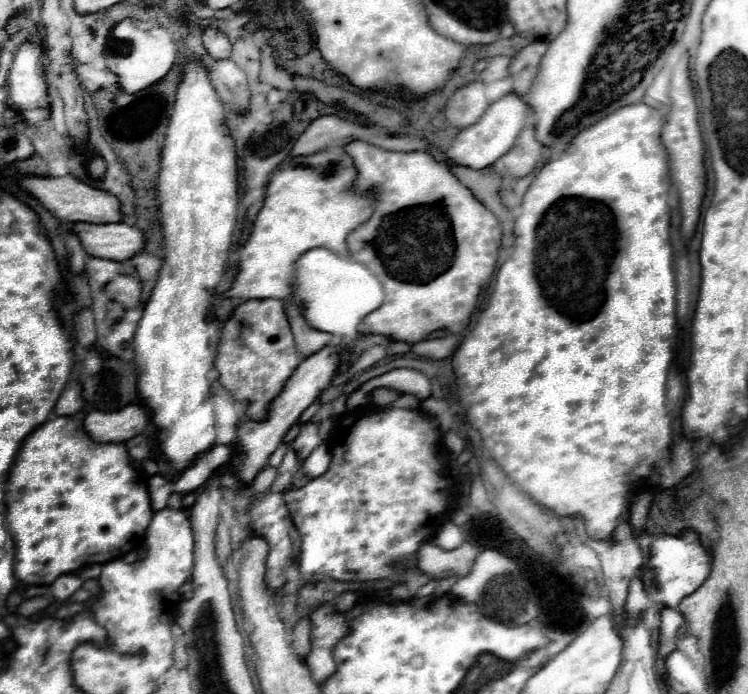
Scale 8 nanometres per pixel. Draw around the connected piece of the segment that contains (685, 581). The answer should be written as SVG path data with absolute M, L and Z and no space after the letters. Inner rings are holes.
M686 532L682 536L656 536L652 542L652 552L650 552L650 558L646 562L646 568L656 578L658 588L656 590L644 590L642 580L632 580L626 608L634 620L636 620L636 616L640 616L642 612L646 612L652 606L658 610L666 608L666 606L676 608L684 596L692 594L708 578L710 556L694 532Z

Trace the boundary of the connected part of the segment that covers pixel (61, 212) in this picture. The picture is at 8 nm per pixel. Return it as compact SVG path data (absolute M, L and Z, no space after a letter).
M64 176L64 178L24 178L22 188L30 192L34 198L38 198L56 218L64 222L90 222L90 224L110 224L110 222L122 222L124 214L120 210L120 200L106 192L98 190L74 176Z

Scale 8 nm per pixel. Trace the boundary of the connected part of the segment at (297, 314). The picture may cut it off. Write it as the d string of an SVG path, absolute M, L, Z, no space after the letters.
M288 304L286 312L288 312L288 320L292 324L292 334L294 334L300 358L308 358L332 342L332 336L328 336L326 332L316 332L312 328L308 328L308 324L302 318L302 312L294 304Z

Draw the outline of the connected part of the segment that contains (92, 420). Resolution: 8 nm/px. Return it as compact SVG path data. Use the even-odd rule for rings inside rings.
M128 404L114 412L90 410L84 418L84 428L92 440L104 442L128 442L142 434L148 426L148 414L138 404Z

